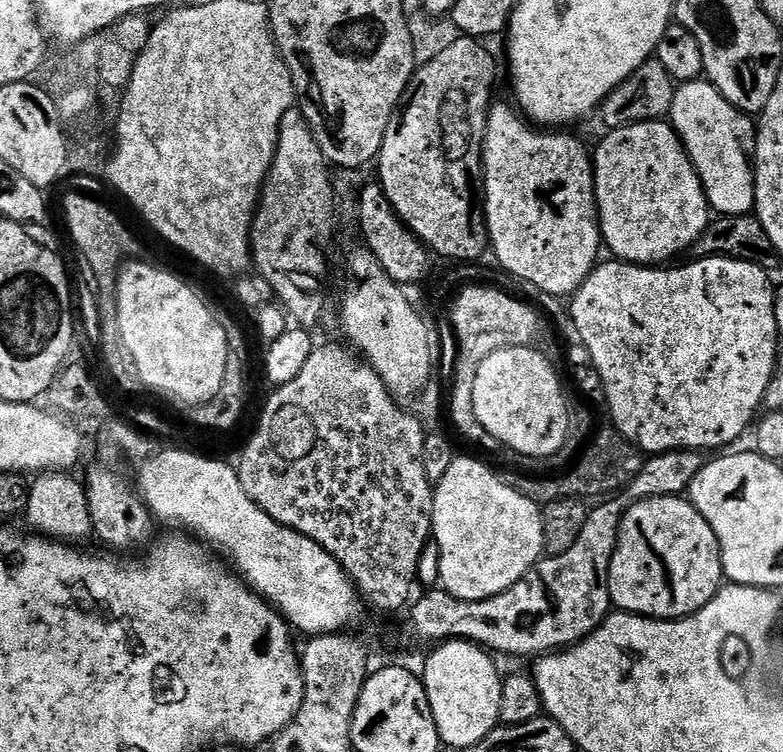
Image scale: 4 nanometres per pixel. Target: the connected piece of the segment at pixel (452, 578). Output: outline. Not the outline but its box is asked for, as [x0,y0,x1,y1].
[432,455,545,600]

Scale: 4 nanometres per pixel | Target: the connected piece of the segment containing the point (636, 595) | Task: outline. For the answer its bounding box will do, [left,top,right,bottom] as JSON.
[610,496,725,620]

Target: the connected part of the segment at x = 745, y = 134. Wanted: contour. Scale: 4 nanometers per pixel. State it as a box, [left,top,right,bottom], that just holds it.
[670,79,758,216]

